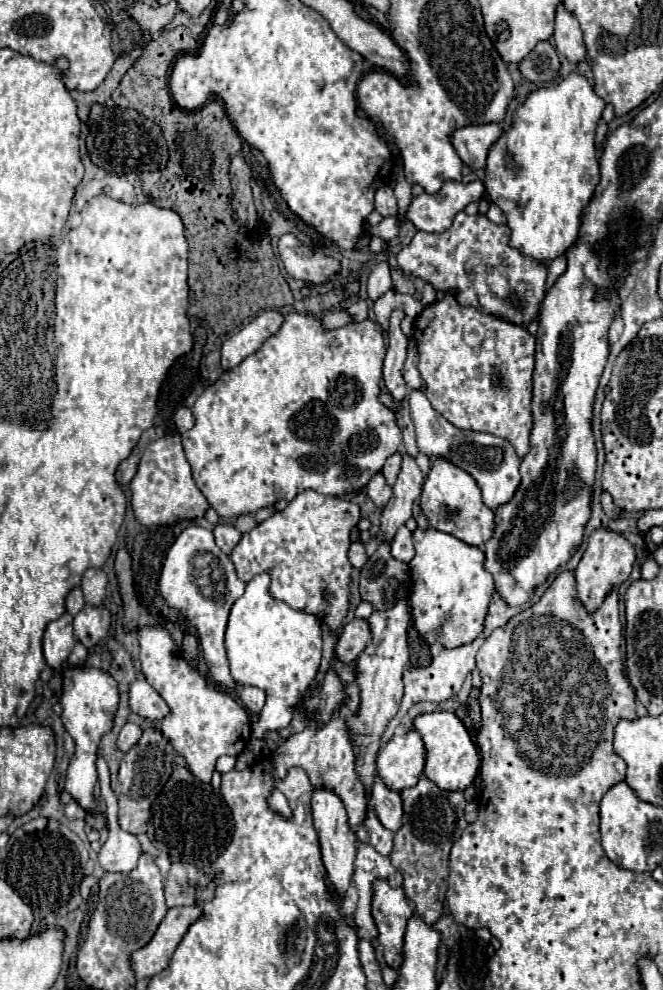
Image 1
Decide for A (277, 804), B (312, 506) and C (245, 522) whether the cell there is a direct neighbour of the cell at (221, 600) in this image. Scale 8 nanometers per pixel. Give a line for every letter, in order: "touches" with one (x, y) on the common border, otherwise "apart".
A: apart
B: touches (235, 570)
C: apart

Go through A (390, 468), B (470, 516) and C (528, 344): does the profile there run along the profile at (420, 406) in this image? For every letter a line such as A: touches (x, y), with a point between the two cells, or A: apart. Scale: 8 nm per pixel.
A: apart
B: touches (470, 475)
C: touches (470, 429)

